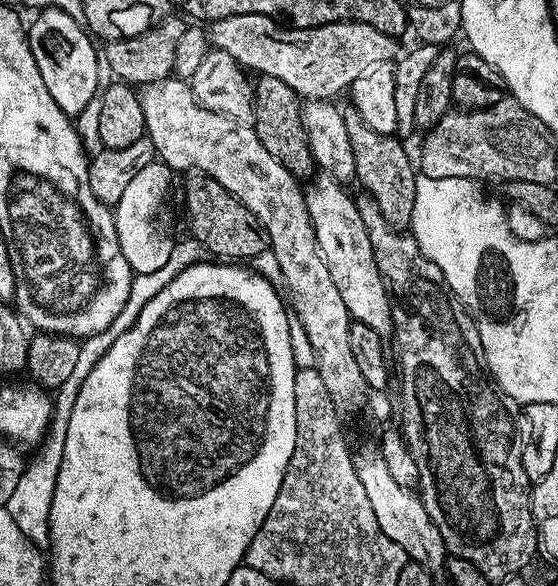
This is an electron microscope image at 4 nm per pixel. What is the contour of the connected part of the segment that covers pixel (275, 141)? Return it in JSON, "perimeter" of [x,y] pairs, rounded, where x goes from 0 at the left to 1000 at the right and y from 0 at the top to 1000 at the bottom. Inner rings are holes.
{"perimeter":[[[478,126],[468,128],[461,138],[452,169],[452,213],[466,232],[466,242],[473,246],[473,253],[480,253],[480,259],[487,259],[487,266],[495,266],[495,273],[502,273],[502,280],[509,280],[509,287],[520,290],[529,304],[554,305],[565,295],[566,278],[559,266],[548,213],[541,203],[541,174],[534,160],[523,150],[516,150],[509,137],[495,137]]]}

